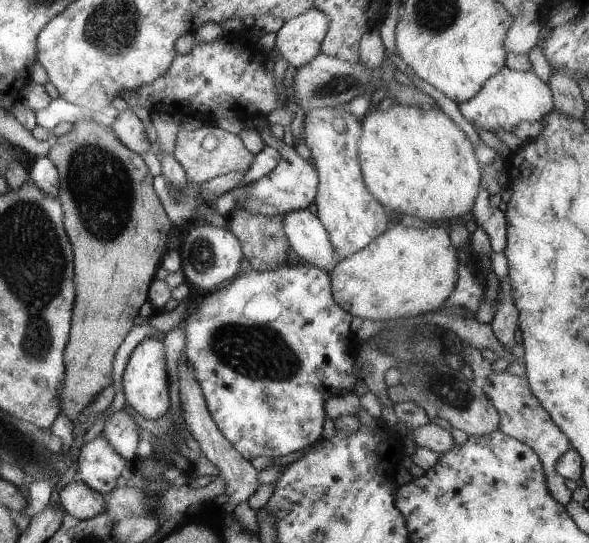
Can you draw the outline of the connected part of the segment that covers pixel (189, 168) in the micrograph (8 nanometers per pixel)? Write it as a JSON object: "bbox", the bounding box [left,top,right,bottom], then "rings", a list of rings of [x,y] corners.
{"bbox":[172,122,254,184],"rings":[[[209,122],[197,129],[197,131],[192,131],[185,125],[178,132],[175,151],[173,151],[172,155],[183,167],[186,179],[197,184],[206,183],[233,170],[246,173],[254,157],[245,148],[239,136],[228,133]]]}

